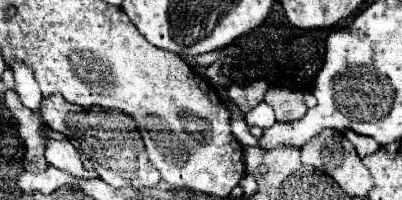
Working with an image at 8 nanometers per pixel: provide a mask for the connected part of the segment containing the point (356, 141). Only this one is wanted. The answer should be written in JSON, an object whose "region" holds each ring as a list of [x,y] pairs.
{"region":[[[347,131],[347,133],[345,133],[345,137],[355,145],[355,149],[357,149],[357,153],[359,153],[359,157],[365,157],[365,155],[369,155],[369,153],[375,153],[375,151],[381,147],[375,139],[365,137],[365,135],[355,135],[353,131]]]}

